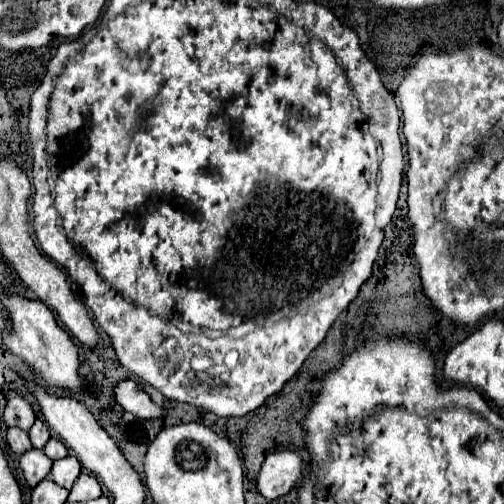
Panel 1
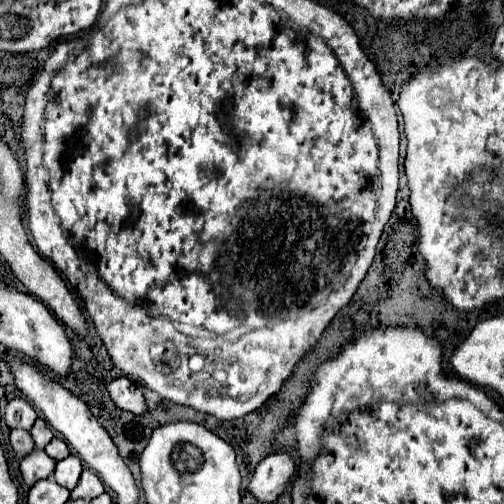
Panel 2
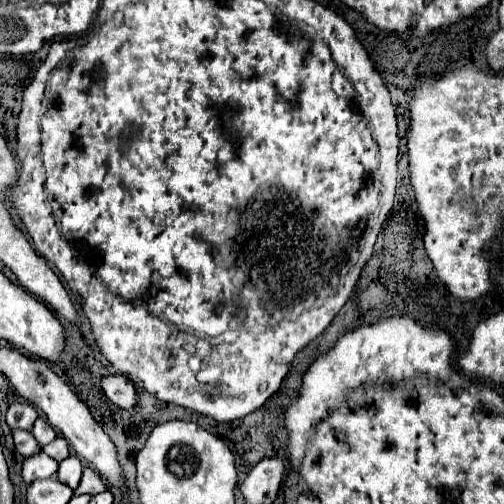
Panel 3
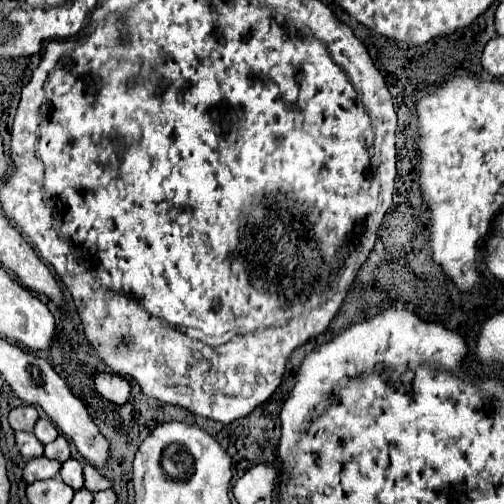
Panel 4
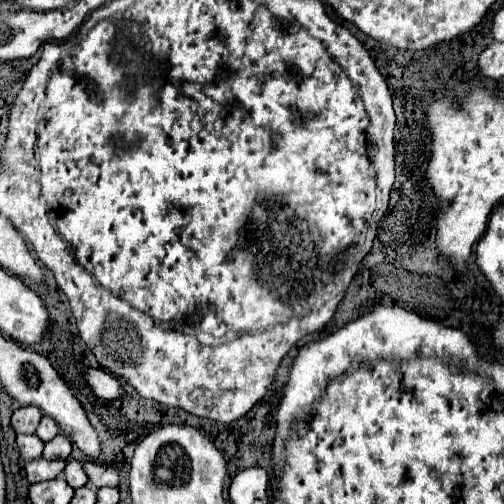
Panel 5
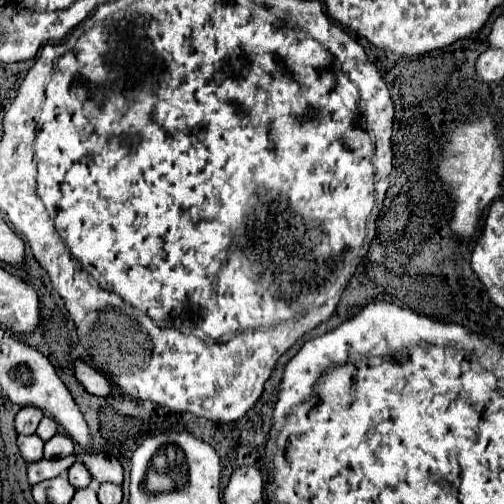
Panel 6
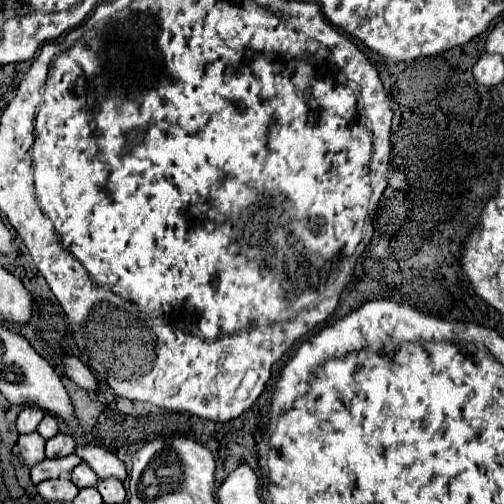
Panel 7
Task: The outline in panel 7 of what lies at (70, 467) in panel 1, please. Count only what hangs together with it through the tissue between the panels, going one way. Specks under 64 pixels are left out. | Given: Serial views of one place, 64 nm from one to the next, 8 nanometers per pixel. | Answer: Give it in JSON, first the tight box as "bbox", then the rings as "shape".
{"bbox":[70,464,98,488],"shape":[[[78,464],[72,472],[70,472],[70,480],[78,486],[78,488],[86,488],[86,486],[94,486],[98,482],[96,474],[88,468],[88,464]]]}

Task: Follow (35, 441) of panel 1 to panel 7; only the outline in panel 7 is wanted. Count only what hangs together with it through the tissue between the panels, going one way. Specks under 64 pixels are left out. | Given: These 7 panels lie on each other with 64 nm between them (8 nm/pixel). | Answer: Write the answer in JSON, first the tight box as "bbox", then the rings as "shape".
{"bbox":[38,414,58,440],"shape":[[[48,414],[48,418],[44,418],[44,420],[38,424],[38,434],[40,434],[44,440],[56,436],[56,434],[58,434],[58,420]]]}

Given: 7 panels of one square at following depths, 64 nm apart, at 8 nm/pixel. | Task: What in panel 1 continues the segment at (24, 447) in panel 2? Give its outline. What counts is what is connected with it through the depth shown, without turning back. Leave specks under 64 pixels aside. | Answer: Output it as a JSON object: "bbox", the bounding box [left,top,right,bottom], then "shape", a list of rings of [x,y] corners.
{"bbox":[8,428,32,454],"shape":[[[8,428],[8,444],[16,454],[24,454],[26,450],[32,448],[28,432],[22,428]]]}

